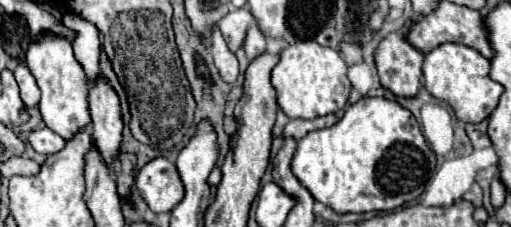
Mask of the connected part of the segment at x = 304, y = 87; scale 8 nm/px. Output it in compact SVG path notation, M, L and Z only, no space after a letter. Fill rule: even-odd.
M299 40L279 52L279 62L275 64L271 72L271 84L277 92L277 104L289 118L317 118L325 114L333 114L345 108L349 92L351 92L351 82L347 78L347 64L339 56L339 52L317 44L315 40Z

